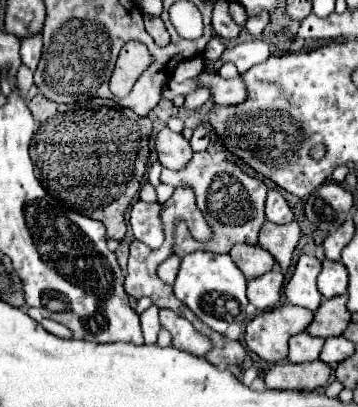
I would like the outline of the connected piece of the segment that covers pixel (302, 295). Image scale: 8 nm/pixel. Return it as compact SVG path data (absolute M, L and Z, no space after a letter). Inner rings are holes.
M302 254L298 258L296 270L284 288L284 294L290 304L308 308L312 312L320 306L322 296L316 288L316 278L320 274L320 268L322 268L322 262L312 254Z

